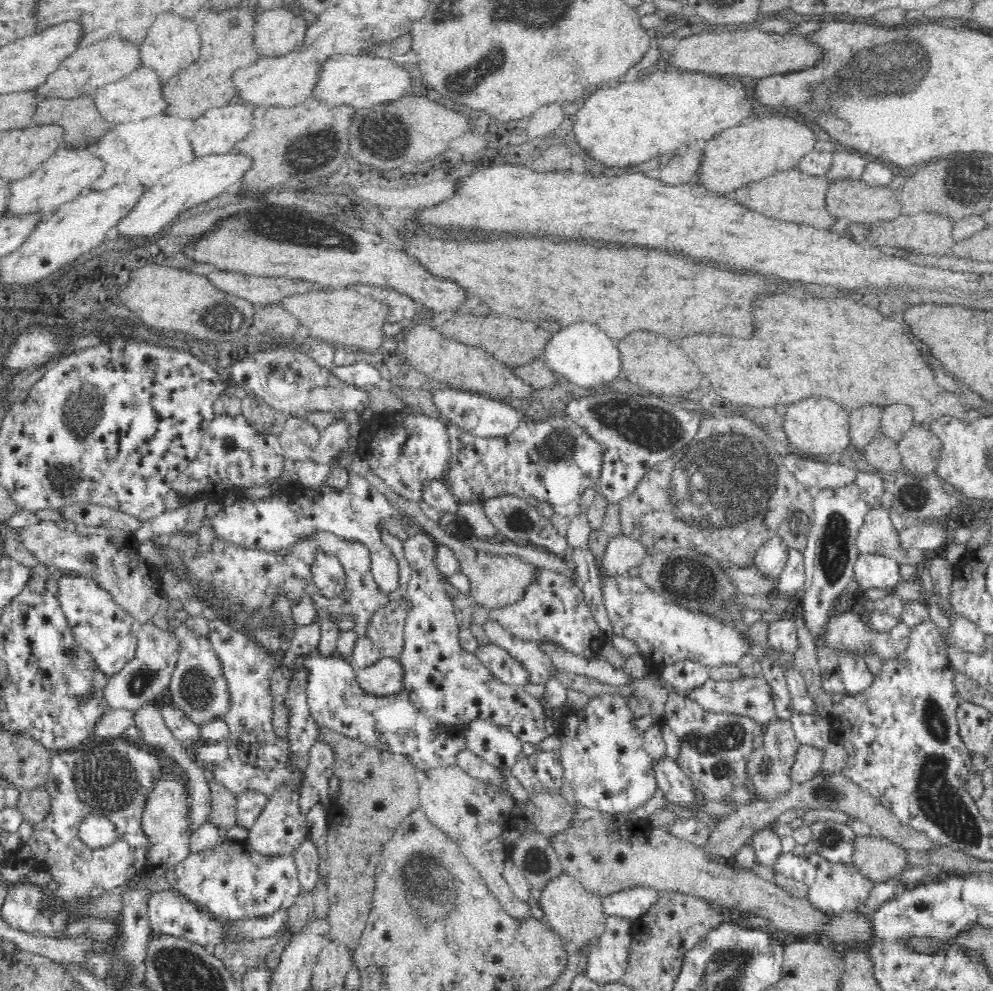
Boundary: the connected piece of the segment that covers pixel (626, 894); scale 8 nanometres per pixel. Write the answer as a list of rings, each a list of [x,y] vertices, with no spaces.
[[[650,886],[624,889],[603,897],[605,914],[614,913],[637,919],[645,915],[660,898],[660,890]]]

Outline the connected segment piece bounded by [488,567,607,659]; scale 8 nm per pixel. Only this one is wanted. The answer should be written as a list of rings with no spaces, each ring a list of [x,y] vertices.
[[[535,568],[535,574],[524,595],[516,603],[488,613],[489,620],[495,621],[512,635],[524,641],[539,642],[546,647],[556,647],[582,658],[590,659],[598,653],[607,641],[600,631],[596,619],[589,610],[584,592],[566,574],[550,568]]]

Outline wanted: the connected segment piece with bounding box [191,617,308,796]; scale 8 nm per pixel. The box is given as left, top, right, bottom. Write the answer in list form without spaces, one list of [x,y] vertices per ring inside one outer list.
[[[219,617],[211,622],[212,637],[211,645],[215,650],[217,660],[221,665],[221,674],[225,678],[228,689],[228,711],[224,717],[229,729],[226,738],[211,741],[210,739],[201,740],[191,751],[195,759],[206,769],[210,780],[214,780],[220,786],[226,787],[235,795],[242,794],[244,791],[252,789],[260,793],[272,796],[289,789],[298,793],[308,784],[308,775],[305,769],[296,762],[294,742],[288,737],[276,733],[274,720],[275,701],[271,692],[271,678],[274,672],[284,668],[280,661],[280,654],[273,653],[259,644],[254,638],[240,629],[230,620]]]

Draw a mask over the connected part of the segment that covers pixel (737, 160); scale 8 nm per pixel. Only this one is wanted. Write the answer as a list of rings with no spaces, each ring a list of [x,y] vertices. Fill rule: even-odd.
[[[783,113],[756,116],[750,122],[723,130],[716,137],[707,140],[697,178],[702,176],[702,182],[710,190],[728,195],[737,194],[737,190],[732,188],[740,188],[750,181],[798,167],[804,156],[815,151],[818,142],[812,122],[808,120],[785,116]]]

